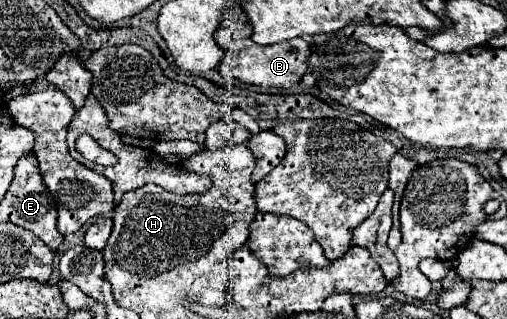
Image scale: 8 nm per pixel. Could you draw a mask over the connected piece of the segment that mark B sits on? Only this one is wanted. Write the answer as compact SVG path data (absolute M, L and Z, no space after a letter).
M235 23L233 29L233 41L229 45L229 49L225 51L219 71L223 73L223 77L233 79L237 77L243 83L251 83L251 85L263 85L263 87L291 87L295 83L301 81L301 77L309 71L309 55L311 55L311 45L303 39L291 39L287 43L277 43L277 45L257 45L251 39L253 27L249 23Z

